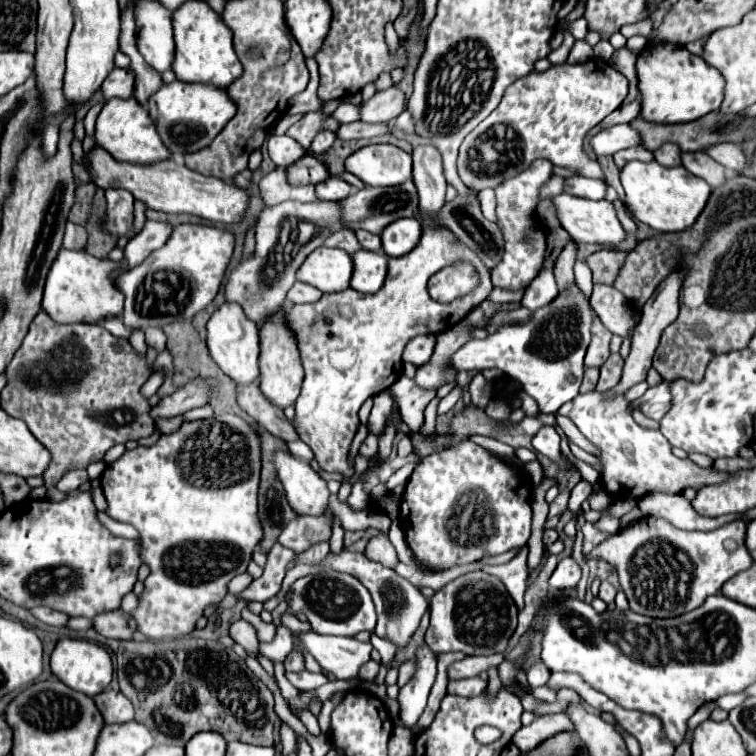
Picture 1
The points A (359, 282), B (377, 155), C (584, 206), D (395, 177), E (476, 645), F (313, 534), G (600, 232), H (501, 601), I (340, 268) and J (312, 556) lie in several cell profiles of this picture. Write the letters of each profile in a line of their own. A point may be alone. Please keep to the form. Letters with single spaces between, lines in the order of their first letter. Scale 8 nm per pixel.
A
B D
C G
E H
F
I
J

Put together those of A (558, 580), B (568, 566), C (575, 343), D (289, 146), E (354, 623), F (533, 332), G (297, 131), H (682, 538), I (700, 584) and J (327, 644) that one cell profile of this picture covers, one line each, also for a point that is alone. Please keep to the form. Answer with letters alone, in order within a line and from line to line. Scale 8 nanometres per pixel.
A B
C F
D
E
G
H I
J

